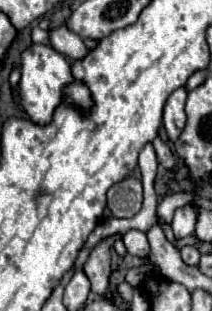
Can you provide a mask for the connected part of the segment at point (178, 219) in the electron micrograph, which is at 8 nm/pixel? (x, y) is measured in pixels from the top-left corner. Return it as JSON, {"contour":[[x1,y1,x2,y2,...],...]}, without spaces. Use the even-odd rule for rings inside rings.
{"contour":[[190,206,178,208,176,214,174,214,174,220,170,224,172,230,174,230,174,238,180,240,180,238,186,238,186,236,194,234,194,224,196,224,194,208,190,208]]}

